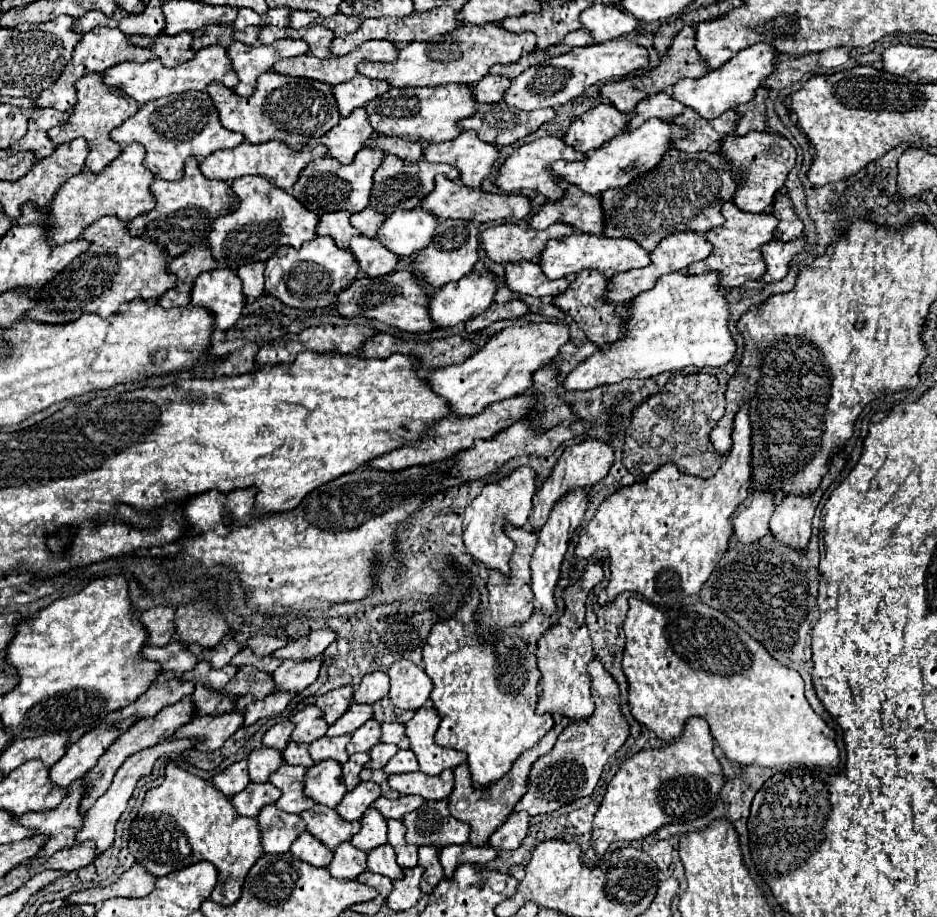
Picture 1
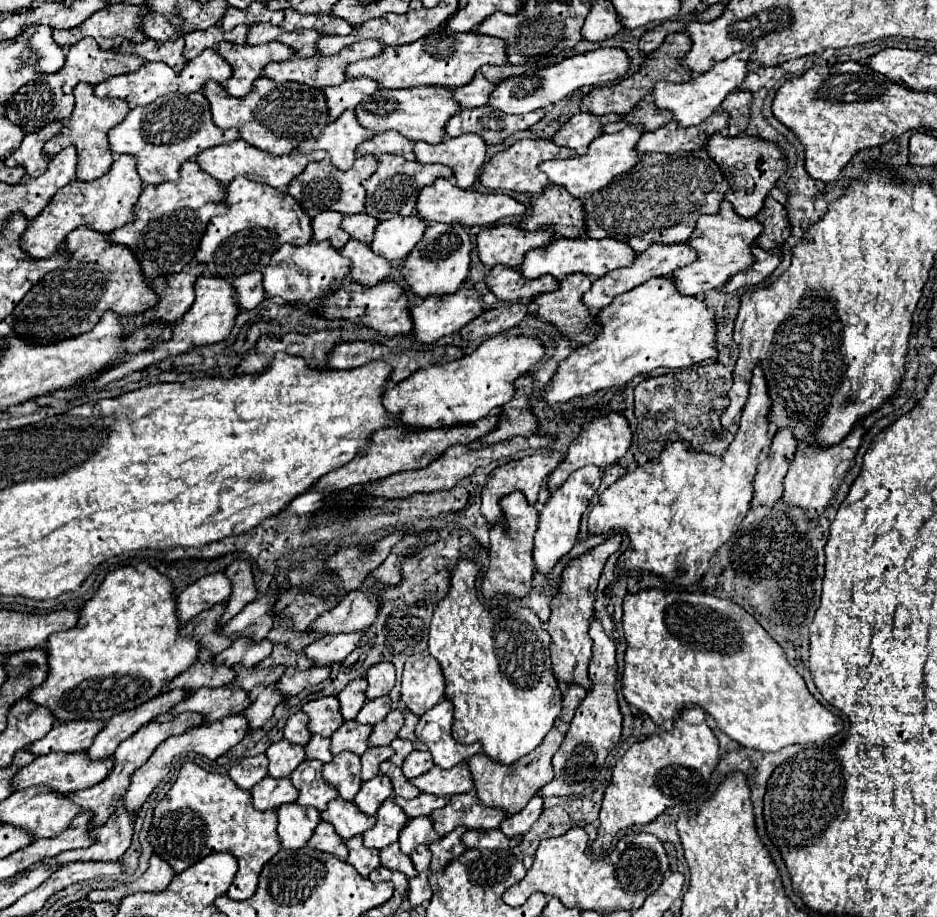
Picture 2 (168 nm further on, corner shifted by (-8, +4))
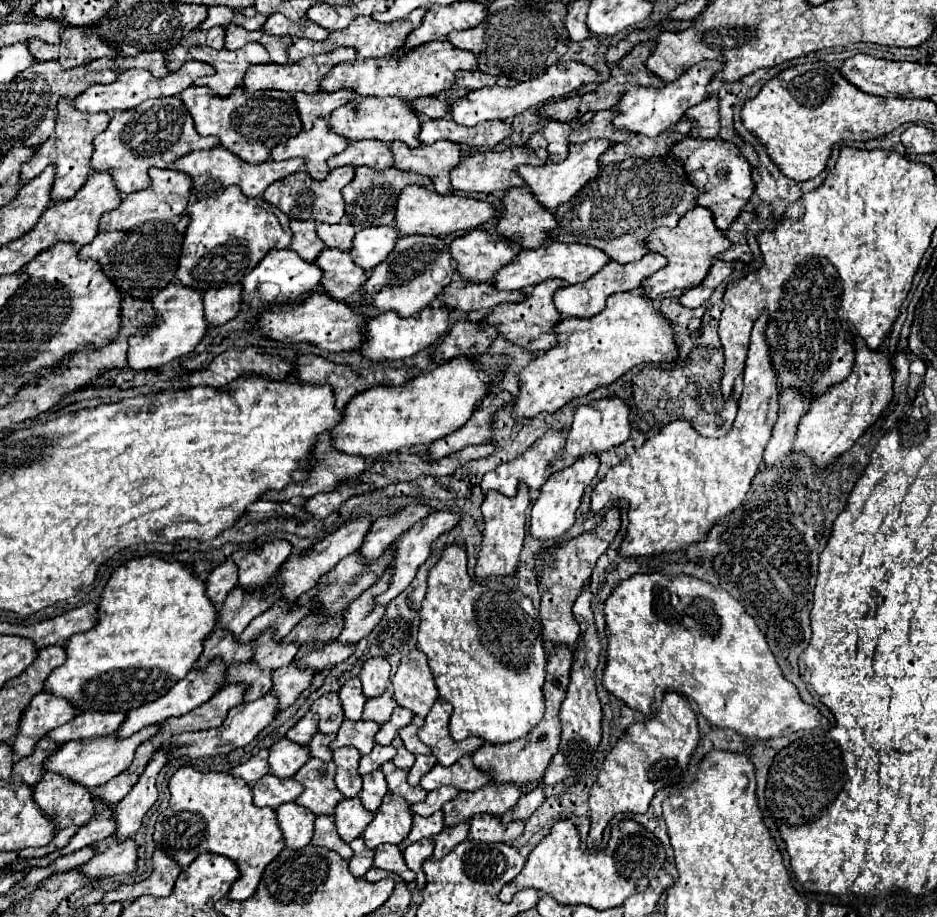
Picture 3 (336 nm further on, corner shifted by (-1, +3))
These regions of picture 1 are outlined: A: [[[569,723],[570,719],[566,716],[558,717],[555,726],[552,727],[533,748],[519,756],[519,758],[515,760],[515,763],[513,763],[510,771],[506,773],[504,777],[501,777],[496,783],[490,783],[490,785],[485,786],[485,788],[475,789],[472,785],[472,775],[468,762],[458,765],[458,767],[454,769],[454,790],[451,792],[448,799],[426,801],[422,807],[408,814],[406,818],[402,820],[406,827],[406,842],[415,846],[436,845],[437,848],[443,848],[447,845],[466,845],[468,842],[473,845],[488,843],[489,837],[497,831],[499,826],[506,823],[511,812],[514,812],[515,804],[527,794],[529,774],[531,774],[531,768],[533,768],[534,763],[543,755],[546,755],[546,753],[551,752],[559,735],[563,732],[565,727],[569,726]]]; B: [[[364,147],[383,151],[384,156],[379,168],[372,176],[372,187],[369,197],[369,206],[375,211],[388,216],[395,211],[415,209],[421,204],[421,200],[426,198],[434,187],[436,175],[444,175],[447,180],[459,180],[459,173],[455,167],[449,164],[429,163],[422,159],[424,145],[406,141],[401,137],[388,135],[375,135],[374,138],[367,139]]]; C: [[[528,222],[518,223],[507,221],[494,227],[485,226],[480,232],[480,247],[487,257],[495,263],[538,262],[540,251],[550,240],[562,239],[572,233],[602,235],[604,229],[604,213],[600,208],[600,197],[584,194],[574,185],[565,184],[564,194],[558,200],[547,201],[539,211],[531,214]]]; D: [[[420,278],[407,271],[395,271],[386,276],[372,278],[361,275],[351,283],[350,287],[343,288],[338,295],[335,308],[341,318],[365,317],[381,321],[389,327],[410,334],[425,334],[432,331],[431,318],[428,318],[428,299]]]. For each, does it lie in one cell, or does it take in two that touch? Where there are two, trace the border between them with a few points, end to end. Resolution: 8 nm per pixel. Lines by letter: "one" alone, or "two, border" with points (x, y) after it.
A: two, border (448, 799), (448, 810), (456, 818), (464, 821), (469, 826), (469, 841)
B: two, border (384, 154), (395, 154), (404, 161), (421, 159)
C: two, border (526, 222), (538, 229), (556, 222), (565, 222), (575, 231)
D: one

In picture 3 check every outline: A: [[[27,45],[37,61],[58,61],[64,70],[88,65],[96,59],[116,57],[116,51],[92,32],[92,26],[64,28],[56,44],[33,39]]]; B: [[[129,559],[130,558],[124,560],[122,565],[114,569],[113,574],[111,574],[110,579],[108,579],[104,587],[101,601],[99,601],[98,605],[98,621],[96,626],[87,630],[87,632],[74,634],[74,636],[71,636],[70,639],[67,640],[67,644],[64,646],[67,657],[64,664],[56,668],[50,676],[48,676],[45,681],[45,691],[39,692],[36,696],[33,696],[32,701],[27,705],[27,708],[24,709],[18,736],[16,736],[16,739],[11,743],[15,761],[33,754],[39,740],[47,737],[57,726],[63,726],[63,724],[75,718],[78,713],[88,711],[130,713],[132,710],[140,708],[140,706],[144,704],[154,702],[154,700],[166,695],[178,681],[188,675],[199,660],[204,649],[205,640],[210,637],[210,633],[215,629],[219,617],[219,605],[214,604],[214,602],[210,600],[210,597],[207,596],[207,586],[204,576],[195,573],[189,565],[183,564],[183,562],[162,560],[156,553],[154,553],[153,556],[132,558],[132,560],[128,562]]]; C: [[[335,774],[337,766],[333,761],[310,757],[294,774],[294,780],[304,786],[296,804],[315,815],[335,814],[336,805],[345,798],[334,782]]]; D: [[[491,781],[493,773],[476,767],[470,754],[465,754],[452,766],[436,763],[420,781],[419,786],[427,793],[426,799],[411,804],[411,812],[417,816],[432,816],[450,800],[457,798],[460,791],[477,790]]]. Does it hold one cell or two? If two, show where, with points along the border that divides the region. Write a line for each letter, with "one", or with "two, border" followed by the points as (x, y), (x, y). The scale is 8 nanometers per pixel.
A: one
B: two, border (45, 691), (47, 690), (54, 695), (59, 695), (66, 699), (78, 712)
C: one
D: two, border (460, 790), (450, 784), (436, 787), (427, 793)

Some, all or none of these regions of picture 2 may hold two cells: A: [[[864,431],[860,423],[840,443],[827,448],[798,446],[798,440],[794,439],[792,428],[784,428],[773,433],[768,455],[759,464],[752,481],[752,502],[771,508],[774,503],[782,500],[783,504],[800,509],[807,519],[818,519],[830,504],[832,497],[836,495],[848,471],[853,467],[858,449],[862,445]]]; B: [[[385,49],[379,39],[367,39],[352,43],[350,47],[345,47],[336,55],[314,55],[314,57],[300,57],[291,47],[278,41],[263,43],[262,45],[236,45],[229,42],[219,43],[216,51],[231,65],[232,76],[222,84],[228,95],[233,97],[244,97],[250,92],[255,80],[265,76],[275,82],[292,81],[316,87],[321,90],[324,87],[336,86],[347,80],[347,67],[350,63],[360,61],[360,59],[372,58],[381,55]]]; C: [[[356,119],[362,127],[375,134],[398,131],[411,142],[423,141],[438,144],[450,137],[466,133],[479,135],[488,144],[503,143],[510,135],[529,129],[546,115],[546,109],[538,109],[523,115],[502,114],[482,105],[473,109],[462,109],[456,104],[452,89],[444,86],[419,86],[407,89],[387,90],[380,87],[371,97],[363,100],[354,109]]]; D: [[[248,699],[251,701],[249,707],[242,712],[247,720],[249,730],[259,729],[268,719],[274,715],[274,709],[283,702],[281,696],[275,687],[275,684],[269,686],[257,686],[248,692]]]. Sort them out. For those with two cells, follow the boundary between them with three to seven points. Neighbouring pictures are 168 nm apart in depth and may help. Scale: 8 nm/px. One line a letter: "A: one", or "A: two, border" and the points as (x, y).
A: two, border (798, 446), (793, 453), (792, 460), (782, 481), (782, 499)
B: two, border (296, 55), (286, 60), (269, 62), (263, 69), (264, 75)
C: two, border (462, 109), (446, 122), (444, 129), (448, 137)
D: one

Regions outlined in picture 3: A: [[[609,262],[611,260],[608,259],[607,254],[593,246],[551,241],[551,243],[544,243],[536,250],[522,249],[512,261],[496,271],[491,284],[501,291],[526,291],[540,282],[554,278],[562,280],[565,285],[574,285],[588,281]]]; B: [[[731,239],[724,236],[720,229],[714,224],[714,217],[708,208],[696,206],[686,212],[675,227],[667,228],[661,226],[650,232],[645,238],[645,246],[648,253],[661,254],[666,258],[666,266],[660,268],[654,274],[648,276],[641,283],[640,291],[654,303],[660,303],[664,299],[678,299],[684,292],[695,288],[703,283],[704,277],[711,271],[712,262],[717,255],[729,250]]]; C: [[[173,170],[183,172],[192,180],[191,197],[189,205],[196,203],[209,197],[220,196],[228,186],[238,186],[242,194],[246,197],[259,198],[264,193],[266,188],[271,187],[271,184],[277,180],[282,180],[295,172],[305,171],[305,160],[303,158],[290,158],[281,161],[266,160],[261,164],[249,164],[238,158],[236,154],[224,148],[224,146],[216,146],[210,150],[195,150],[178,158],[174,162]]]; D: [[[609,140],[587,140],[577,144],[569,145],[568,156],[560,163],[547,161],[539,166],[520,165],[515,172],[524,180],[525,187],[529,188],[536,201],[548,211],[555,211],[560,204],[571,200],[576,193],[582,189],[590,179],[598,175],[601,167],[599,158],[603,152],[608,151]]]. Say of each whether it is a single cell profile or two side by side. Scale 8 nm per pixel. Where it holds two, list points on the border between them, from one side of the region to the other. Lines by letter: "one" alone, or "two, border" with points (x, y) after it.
A: one
B: one
C: one
D: one

